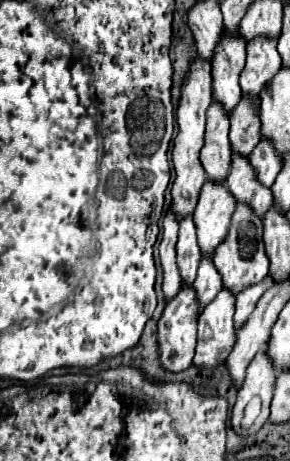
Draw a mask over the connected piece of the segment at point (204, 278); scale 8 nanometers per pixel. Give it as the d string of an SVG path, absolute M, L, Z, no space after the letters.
M209 257L201 259L193 289L197 293L197 303L201 305L201 309L205 309L205 305L209 305L209 301L213 301L213 297L221 291L221 275L217 273Z

